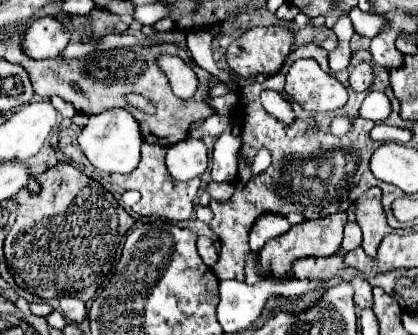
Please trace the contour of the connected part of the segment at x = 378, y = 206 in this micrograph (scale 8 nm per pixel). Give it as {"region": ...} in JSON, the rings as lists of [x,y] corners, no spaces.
{"region":[[[370,188],[366,194],[358,198],[356,206],[356,222],[364,232],[364,250],[370,258],[376,258],[378,246],[386,234],[397,232],[394,228],[388,226],[386,214],[382,210],[382,190],[380,188]]]}

